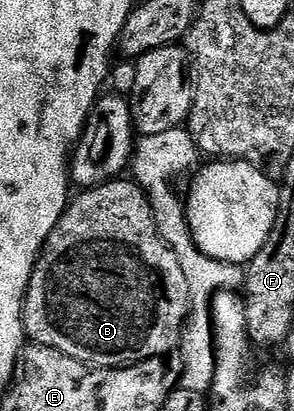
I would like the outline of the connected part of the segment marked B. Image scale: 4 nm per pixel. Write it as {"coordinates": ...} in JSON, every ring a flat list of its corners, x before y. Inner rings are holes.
{"coordinates":[[113,180,103,182,92,190,77,193,64,209,62,220,50,232,46,244,40,249,40,256,36,259,36,267,30,276,28,295,24,297,24,332,29,343,46,348,54,348,74,360,83,362,89,368,119,368,121,366,135,366,137,362,145,362,151,358,163,359,164,354,171,355,180,342,180,334,184,330,184,323,191,309,190,288,186,284,186,276,182,273,182,264,178,264,178,256,170,252,166,240,156,227,154,212,148,203,148,197,135,180]]}

